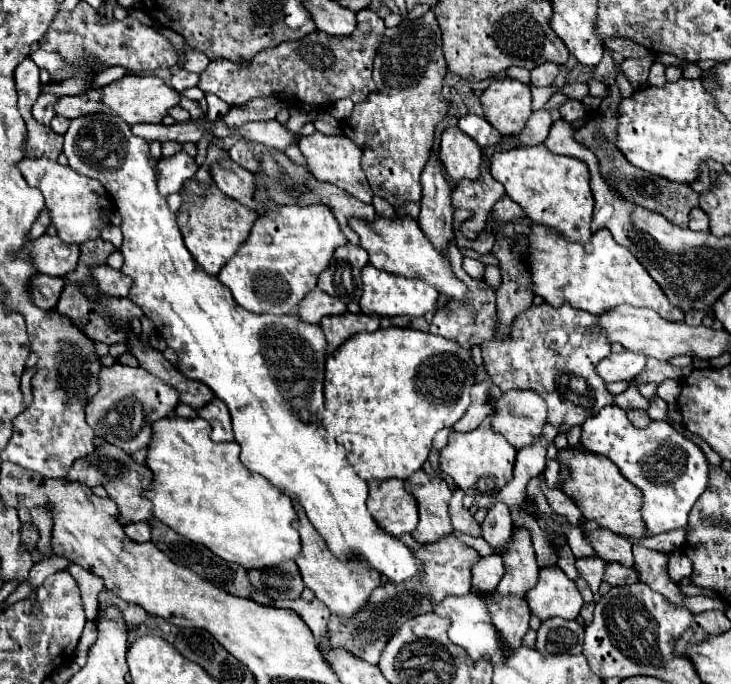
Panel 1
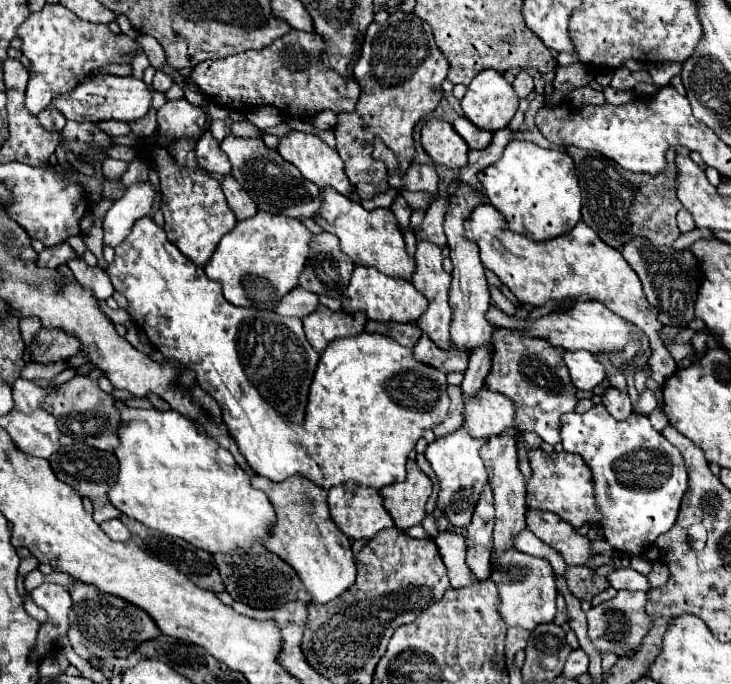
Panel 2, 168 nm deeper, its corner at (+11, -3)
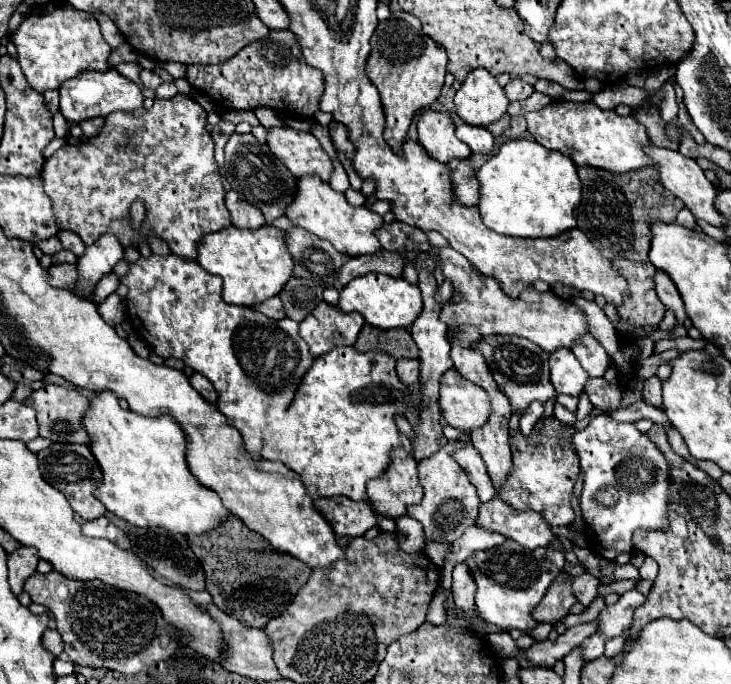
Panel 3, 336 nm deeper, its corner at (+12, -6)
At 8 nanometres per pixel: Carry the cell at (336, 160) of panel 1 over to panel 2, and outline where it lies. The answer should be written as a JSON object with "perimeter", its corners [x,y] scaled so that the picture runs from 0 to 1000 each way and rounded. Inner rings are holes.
{"perimeter":[[[398,192],[395,197],[390,197],[390,200],[382,203],[379,221],[382,221],[382,227],[384,227],[390,235],[401,238],[401,241],[412,250],[412,256],[415,256],[417,262],[428,265],[436,276],[453,273],[453,276],[469,282],[472,288],[480,288],[483,273],[480,273],[480,268],[477,268],[477,262],[475,262],[475,256],[472,256],[469,235],[466,235],[466,230],[464,230],[464,224],[461,224],[458,218],[453,218],[445,206],[439,206],[434,197],[412,194],[412,192]]]}

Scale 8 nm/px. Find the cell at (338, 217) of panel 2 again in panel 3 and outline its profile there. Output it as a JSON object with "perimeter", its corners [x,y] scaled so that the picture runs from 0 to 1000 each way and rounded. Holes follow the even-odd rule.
{"perimeter":[[[413,257],[405,263],[405,292],[394,301],[391,319],[405,327],[419,333],[421,339],[432,342],[435,348],[449,351],[462,368],[473,374],[495,374],[495,371],[509,371],[520,368],[517,348],[512,342],[514,333],[523,330],[523,316],[509,310],[501,301],[479,301],[471,289],[471,284],[460,281],[451,275],[451,269],[440,266],[435,257]]]}

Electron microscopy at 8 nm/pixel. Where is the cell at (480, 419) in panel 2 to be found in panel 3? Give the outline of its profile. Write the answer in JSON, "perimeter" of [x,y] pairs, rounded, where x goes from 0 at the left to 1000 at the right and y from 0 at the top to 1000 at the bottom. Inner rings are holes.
{"perimeter":[[[616,538],[602,553],[602,599],[616,623],[643,632],[668,614],[670,582],[657,564]]]}

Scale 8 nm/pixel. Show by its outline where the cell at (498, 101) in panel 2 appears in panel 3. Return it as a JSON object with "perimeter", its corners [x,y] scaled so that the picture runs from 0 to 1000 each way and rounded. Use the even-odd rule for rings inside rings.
{"perimeter":[[[646,102],[621,140],[624,167],[646,184],[668,184],[695,161],[695,143],[679,114],[662,102]]]}

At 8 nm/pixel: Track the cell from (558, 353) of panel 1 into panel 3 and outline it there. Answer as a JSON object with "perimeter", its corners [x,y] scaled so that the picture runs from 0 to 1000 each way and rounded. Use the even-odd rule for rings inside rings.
{"perimeter":[[[657,491],[657,497],[648,503],[648,512],[659,515],[673,553],[679,556],[681,567],[692,576],[692,582],[700,591],[700,599],[711,599],[711,605],[720,602],[722,591],[728,585],[747,588],[755,579],[761,579],[758,564],[752,561],[752,547],[750,547],[750,515],[744,515],[739,506],[731,500],[711,494],[711,491]]]}

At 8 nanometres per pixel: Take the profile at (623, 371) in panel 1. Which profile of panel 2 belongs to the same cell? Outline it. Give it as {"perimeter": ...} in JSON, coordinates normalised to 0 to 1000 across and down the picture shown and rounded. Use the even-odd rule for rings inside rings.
{"perimeter":[[[776,513],[773,534],[789,569],[814,569],[828,554],[828,534],[814,525],[806,513]]]}

